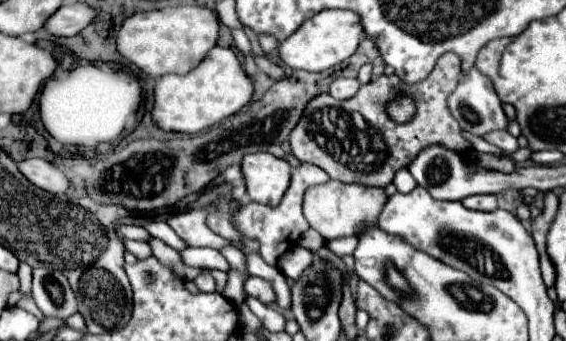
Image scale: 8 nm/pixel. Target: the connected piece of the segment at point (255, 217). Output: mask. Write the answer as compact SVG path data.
M301 163L297 169L293 169L291 185L285 191L279 205L271 207L271 205L261 205L261 203L245 203L245 205L239 205L233 211L233 215L231 215L233 225L237 227L237 231L241 235L259 243L259 255L263 257L263 261L267 265L277 267L277 259L285 251L289 251L289 247L295 247L297 241L301 239L301 235L309 229L309 223L307 223L307 219L303 217L303 211L301 211L301 201L303 201L305 189L311 187L311 185L317 185L321 181L329 181L329 175L321 167L311 165L311 163Z

